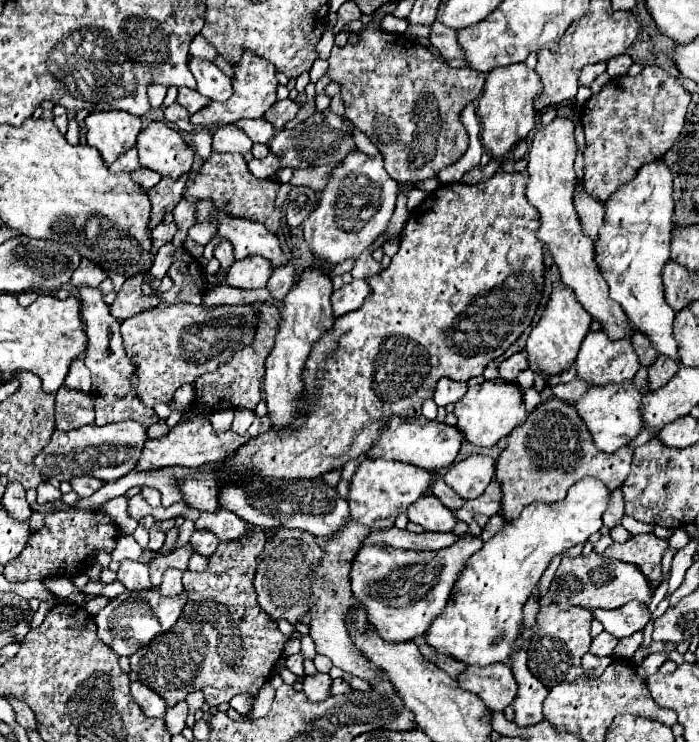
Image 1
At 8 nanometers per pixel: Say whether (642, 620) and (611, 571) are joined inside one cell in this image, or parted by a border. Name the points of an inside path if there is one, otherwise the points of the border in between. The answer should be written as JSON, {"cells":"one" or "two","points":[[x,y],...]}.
{"cells":"two","points":[[591,611],[593,609],[613,610],[633,601],[642,602],[642,604],[647,605]]}

